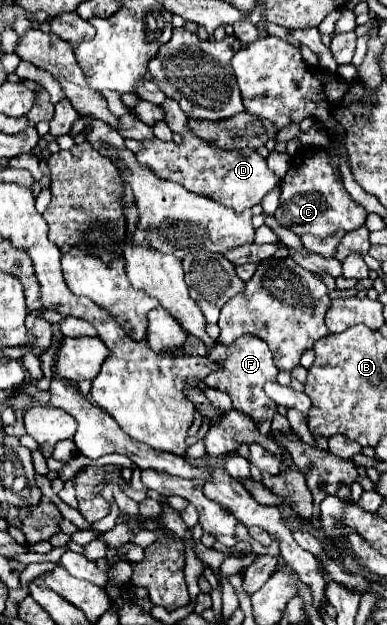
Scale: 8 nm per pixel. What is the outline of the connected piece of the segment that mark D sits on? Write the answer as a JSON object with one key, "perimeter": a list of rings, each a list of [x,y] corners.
{"perimeter":[[[155,138],[143,144],[145,150],[137,154],[137,162],[155,172],[157,178],[177,182],[189,192],[213,198],[235,212],[253,208],[279,184],[279,178],[267,166],[267,160],[255,150],[215,150],[199,138],[183,138],[181,144]]]}

